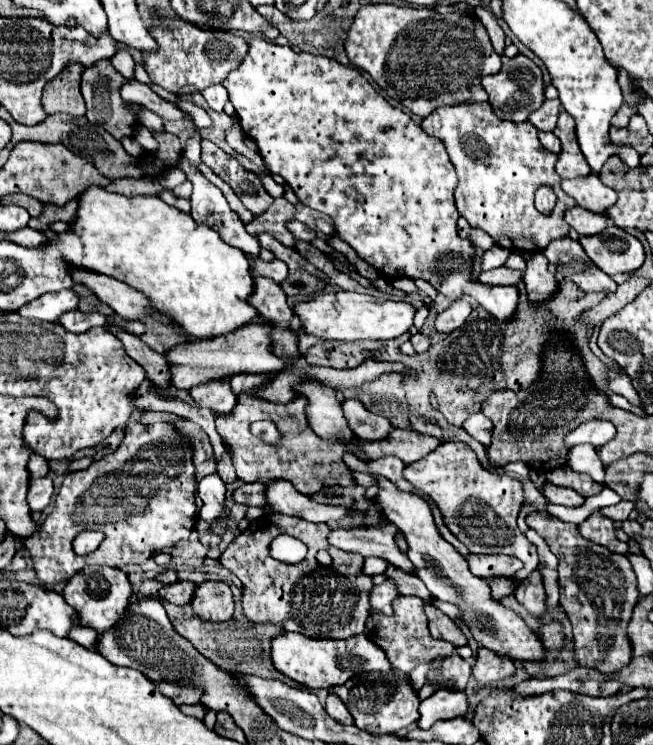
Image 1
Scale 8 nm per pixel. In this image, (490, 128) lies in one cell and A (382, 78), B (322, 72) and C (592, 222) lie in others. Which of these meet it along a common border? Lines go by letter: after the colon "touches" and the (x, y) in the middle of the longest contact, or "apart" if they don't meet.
A: touches (454, 104)
B: touches (449, 161)
C: touches (564, 217)

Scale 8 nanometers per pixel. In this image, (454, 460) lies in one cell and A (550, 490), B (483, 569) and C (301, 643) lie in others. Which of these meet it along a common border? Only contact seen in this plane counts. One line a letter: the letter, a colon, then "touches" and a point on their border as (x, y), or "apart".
A: apart
B: touches (496, 553)
C: apart

